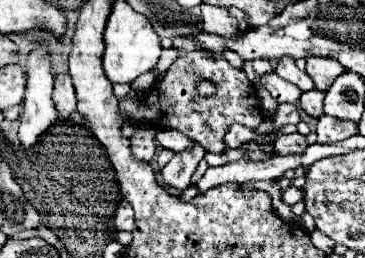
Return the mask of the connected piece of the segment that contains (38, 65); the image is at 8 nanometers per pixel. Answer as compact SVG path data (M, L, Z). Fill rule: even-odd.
M38 48L28 56L24 114L18 128L18 140L24 150L32 150L38 138L58 120L58 112L52 104L52 88L54 76L50 72L50 54Z

